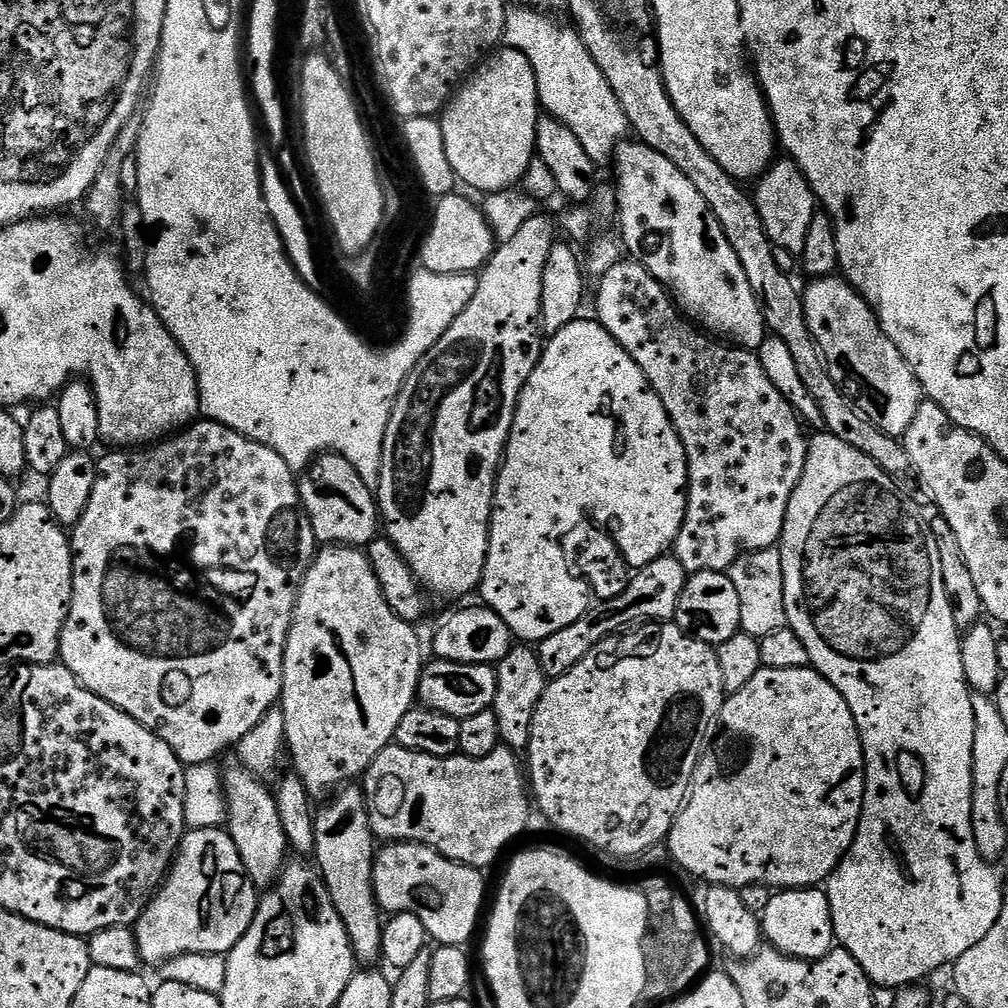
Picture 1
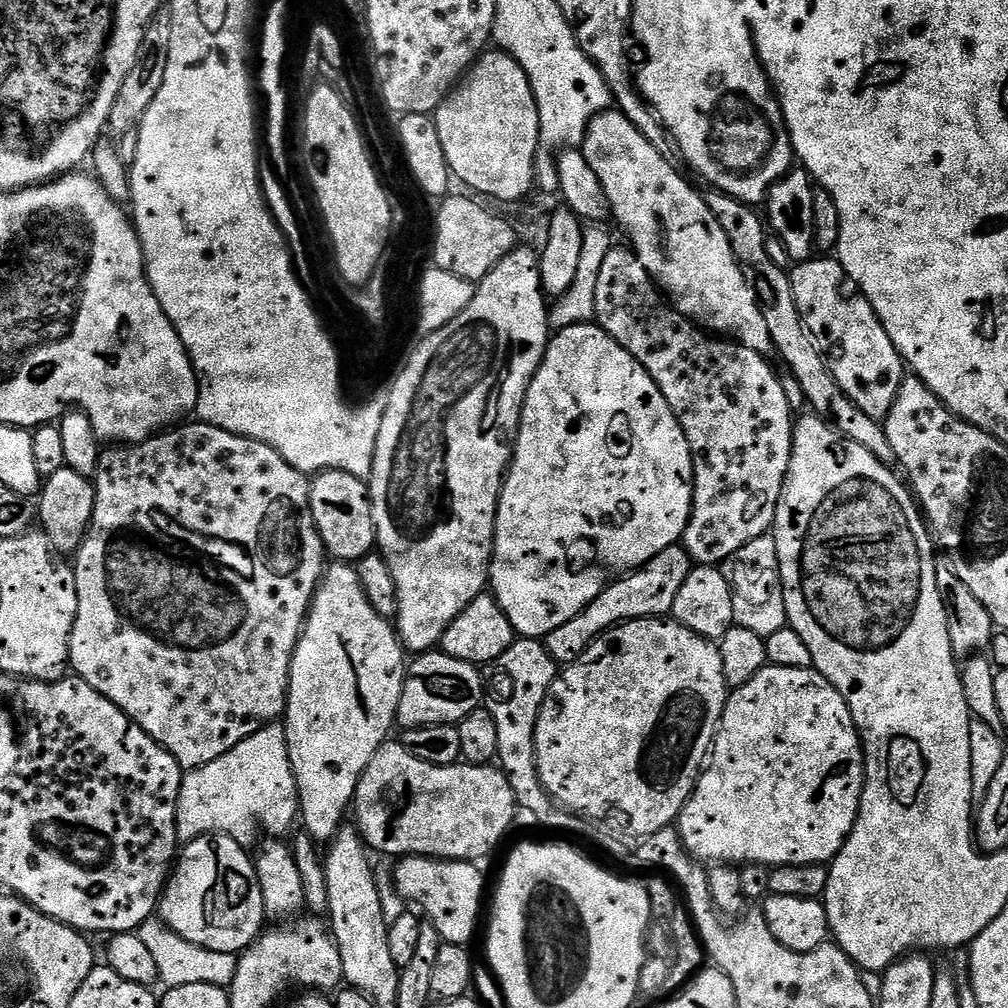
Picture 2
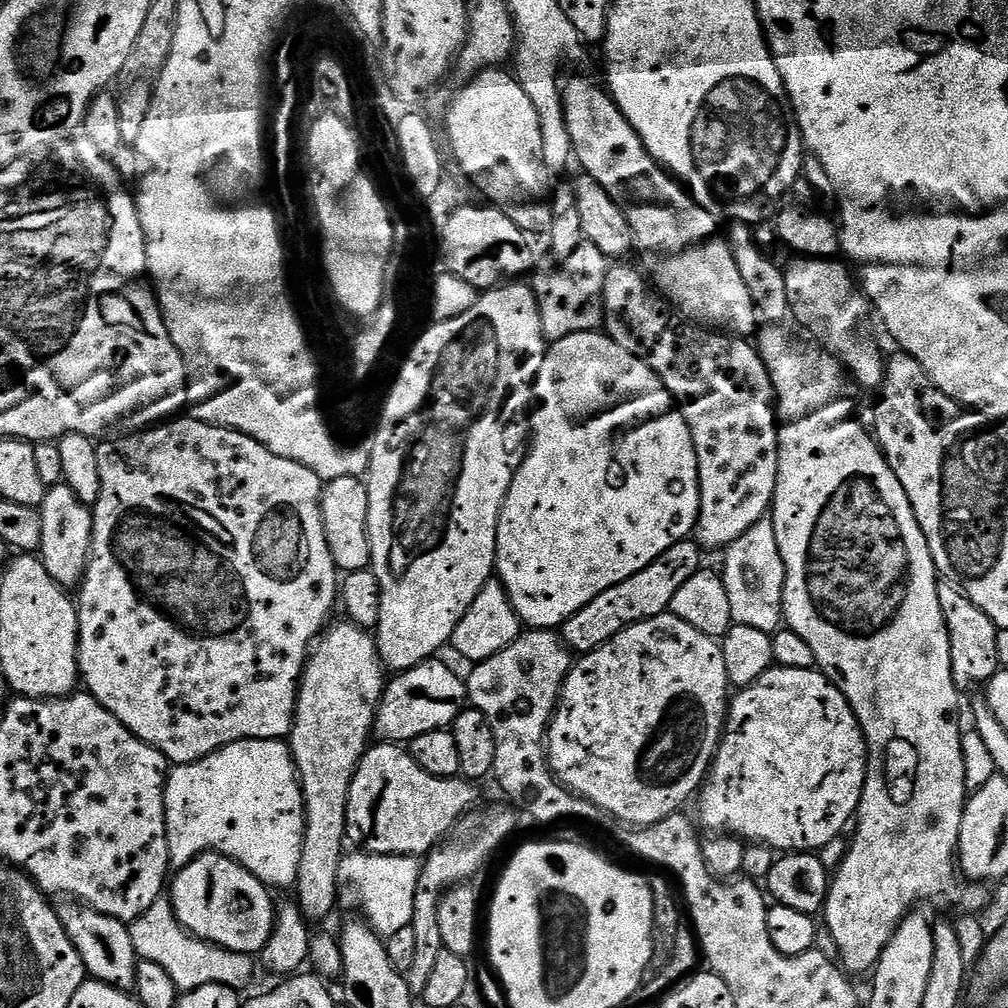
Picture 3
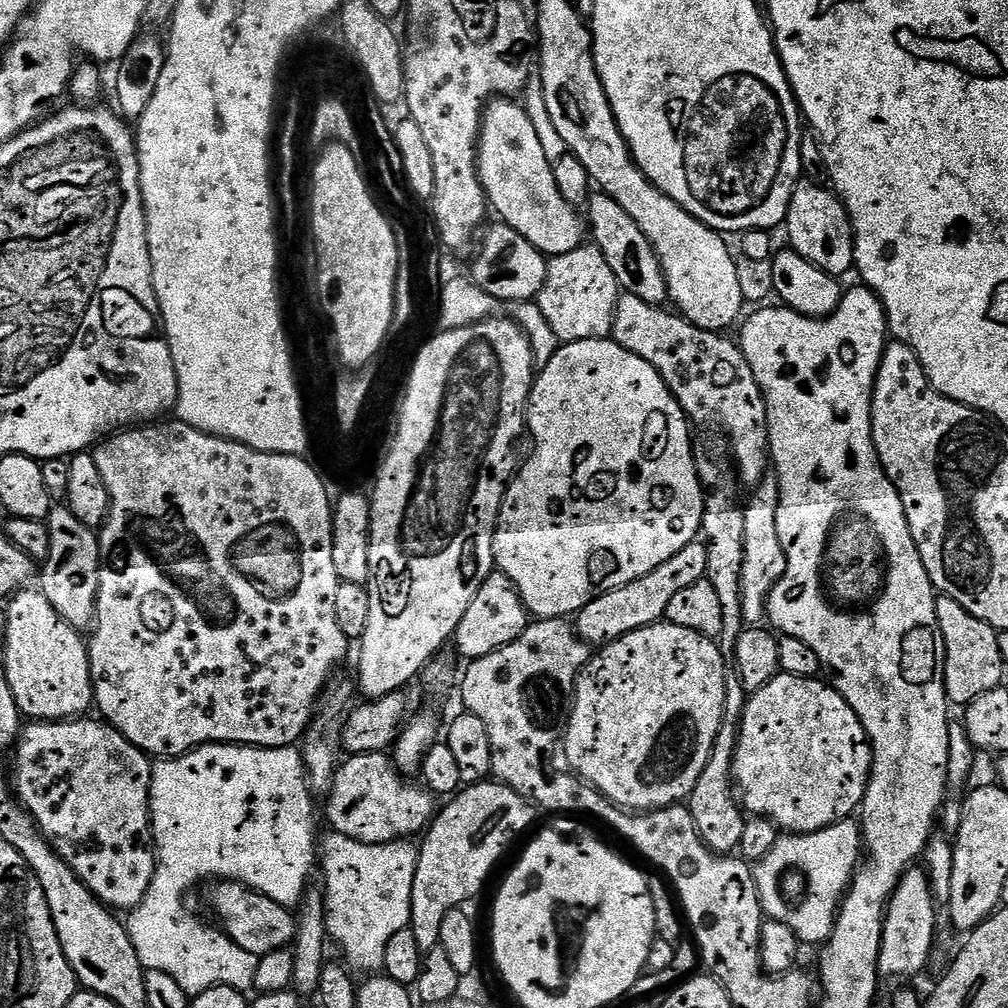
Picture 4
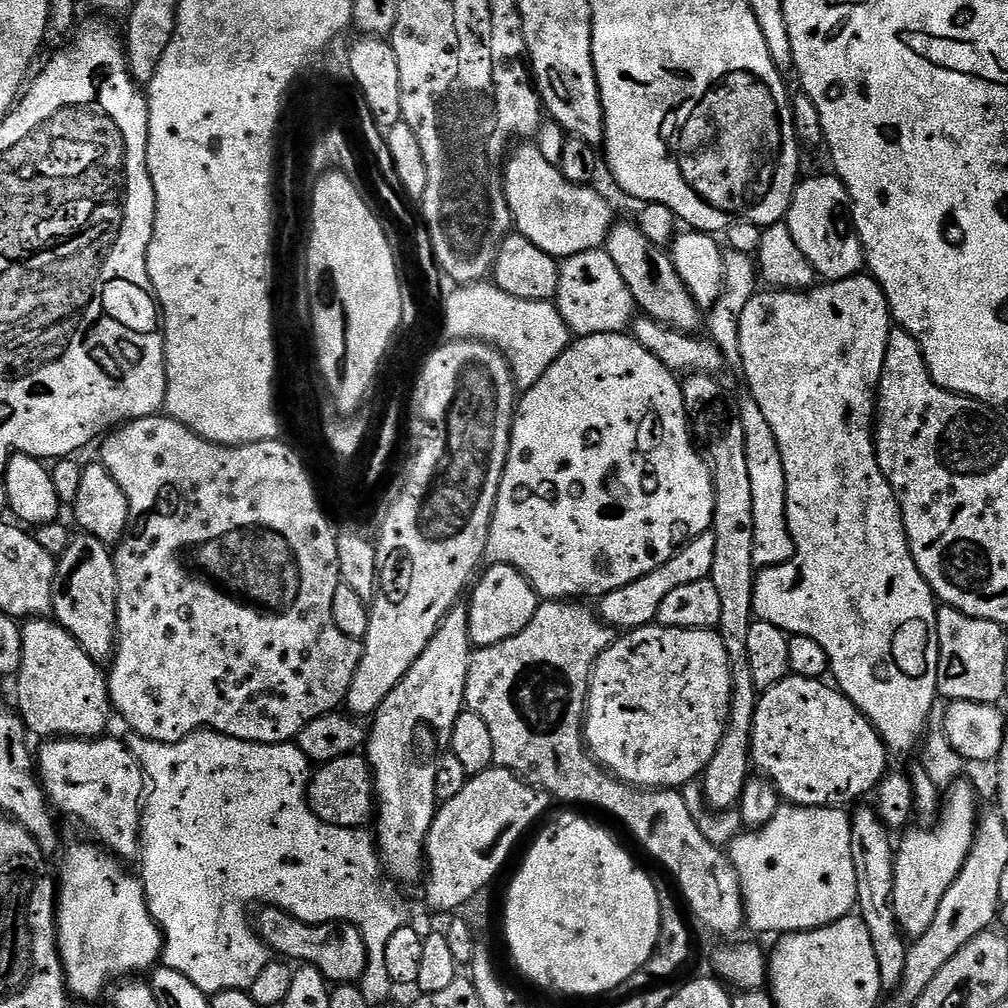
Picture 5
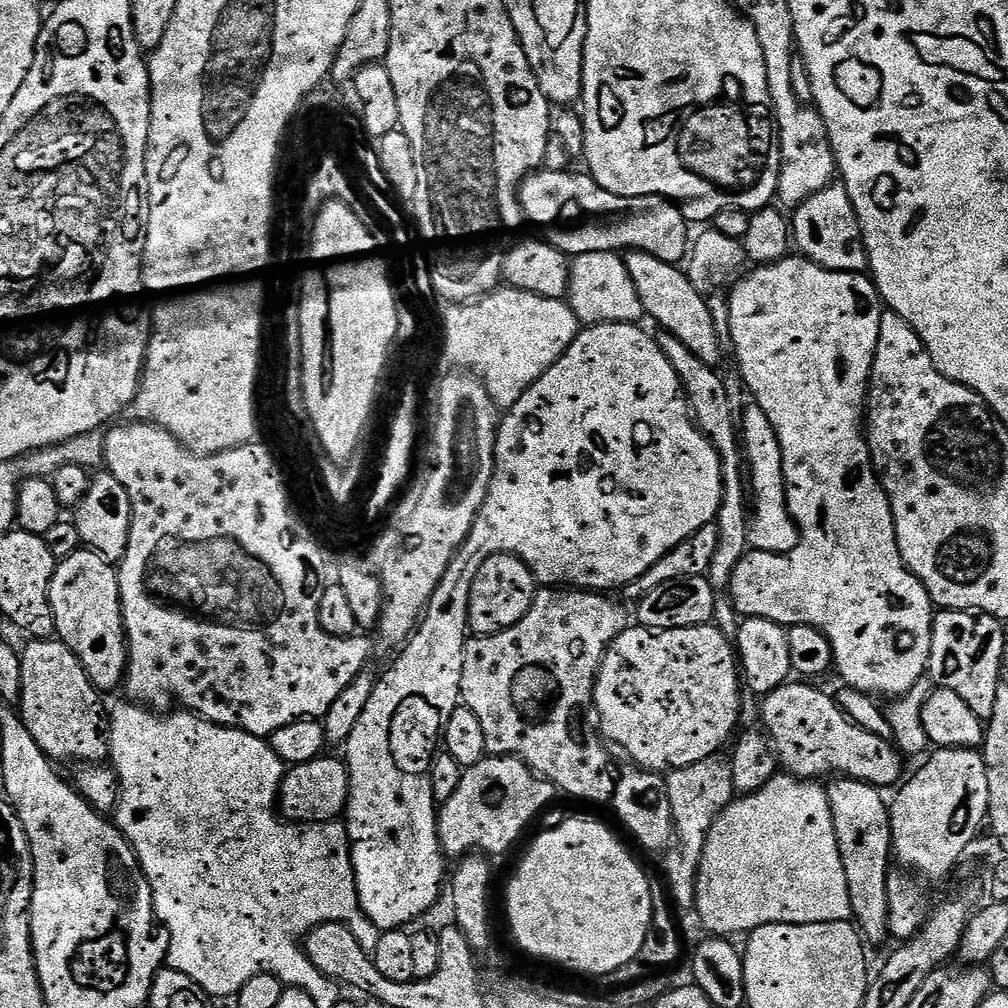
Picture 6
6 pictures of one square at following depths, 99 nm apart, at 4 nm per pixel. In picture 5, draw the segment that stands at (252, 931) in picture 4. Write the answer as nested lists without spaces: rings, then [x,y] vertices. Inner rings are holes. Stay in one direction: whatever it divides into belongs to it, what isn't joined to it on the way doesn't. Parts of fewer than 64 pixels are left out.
[[[264,906],[255,913],[254,927],[260,941],[268,947],[269,953],[278,955],[288,962],[314,966],[329,985],[356,984],[368,969],[368,951],[362,934],[352,924],[304,924],[283,908]]]

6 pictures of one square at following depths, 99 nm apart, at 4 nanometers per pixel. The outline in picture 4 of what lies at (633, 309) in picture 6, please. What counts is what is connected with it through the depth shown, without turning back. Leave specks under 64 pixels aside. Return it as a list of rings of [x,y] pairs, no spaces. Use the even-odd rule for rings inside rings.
[[[583,244],[570,254],[548,260],[546,282],[536,303],[554,330],[557,341],[565,344],[607,339],[612,333],[613,314],[619,297],[620,287],[605,255],[595,244]]]

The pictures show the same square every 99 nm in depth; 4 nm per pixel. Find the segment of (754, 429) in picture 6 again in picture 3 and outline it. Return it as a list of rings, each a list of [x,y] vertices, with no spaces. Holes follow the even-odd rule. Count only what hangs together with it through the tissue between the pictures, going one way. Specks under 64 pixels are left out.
[[[771,519],[758,521],[733,544],[728,545],[724,556],[722,575],[726,595],[730,598],[730,614],[733,624],[754,626],[769,634],[781,631],[784,618],[784,583],[786,566],[778,550],[778,538],[774,534]]]

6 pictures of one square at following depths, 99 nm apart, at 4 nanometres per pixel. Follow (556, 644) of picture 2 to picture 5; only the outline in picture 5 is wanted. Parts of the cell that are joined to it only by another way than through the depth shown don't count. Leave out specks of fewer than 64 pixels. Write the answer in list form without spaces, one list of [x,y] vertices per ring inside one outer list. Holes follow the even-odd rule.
[[[712,531],[703,532],[677,550],[665,564],[658,566],[658,570],[599,597],[598,615],[600,619],[612,630],[649,627],[655,621],[658,606],[662,606],[662,598],[666,598],[670,590],[678,590],[678,586],[686,586],[689,582],[709,579],[711,567],[714,565],[715,541]]]

